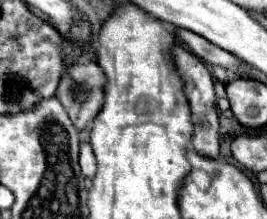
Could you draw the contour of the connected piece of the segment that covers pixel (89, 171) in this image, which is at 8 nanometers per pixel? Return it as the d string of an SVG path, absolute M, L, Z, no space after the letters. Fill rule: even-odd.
M82 143L80 145L80 167L82 167L82 175L92 179L96 175L96 157L92 153L90 143Z

